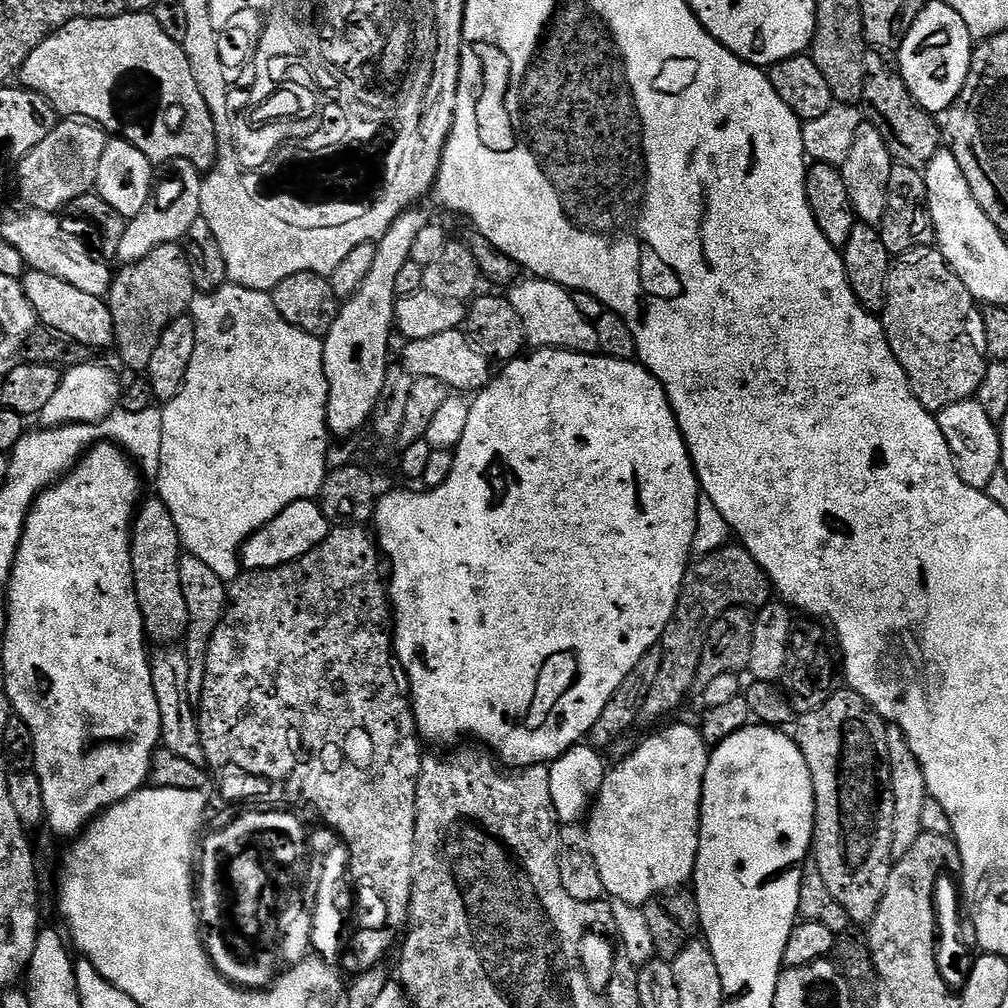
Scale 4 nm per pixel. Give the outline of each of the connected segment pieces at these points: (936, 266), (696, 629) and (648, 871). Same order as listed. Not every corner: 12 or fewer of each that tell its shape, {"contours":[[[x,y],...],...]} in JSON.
{"contours":[[[938,250],[889,267],[882,323],[935,414],[973,399],[981,305]],[[742,546],[701,556],[684,576],[640,711],[659,725],[697,687],[710,626],[773,599]],[[661,727],[586,820],[613,901],[696,875],[709,745]]]}

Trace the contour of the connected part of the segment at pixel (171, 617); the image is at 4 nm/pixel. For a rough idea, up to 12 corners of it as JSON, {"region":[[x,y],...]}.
{"region":[[167,506],[132,521],[134,594],[145,637],[188,635],[182,545]]}

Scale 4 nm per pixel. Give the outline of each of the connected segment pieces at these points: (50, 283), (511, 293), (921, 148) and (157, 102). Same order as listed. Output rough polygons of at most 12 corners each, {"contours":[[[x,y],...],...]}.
{"contours":[[[25,271],[37,321],[93,350],[115,345],[105,297]],[[521,278],[506,295],[533,349],[600,352],[595,323],[561,284]],[[895,67],[865,75],[867,123],[895,163],[923,170],[941,151],[937,117]],[[151,11],[66,22],[18,84],[153,165],[216,164],[184,45]]]}

